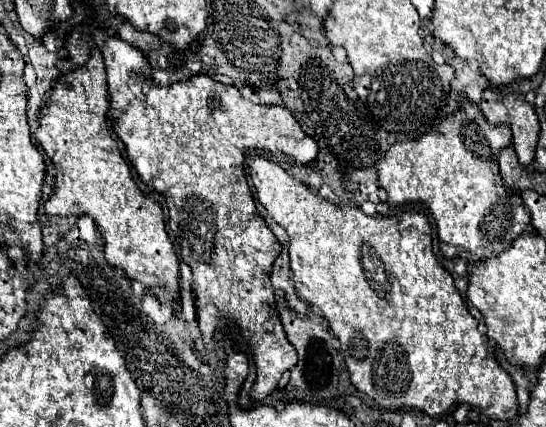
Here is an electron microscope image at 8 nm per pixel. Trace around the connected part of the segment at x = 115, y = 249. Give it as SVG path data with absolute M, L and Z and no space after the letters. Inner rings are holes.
M92 52L86 66L58 78L50 94L50 106L40 110L40 128L34 136L56 168L55 188L45 202L45 211L74 218L82 214L90 216L102 232L102 238L114 240L104 246L106 260L122 268L126 278L138 280L144 286L144 294L152 294L162 306L172 308L168 314L174 316L178 314L180 302L180 262L166 234L160 204L138 190L122 152L114 152L118 146L106 126L106 112L108 88L104 62L100 52ZM100 148L104 154L114 152L114 158L100 154Z

